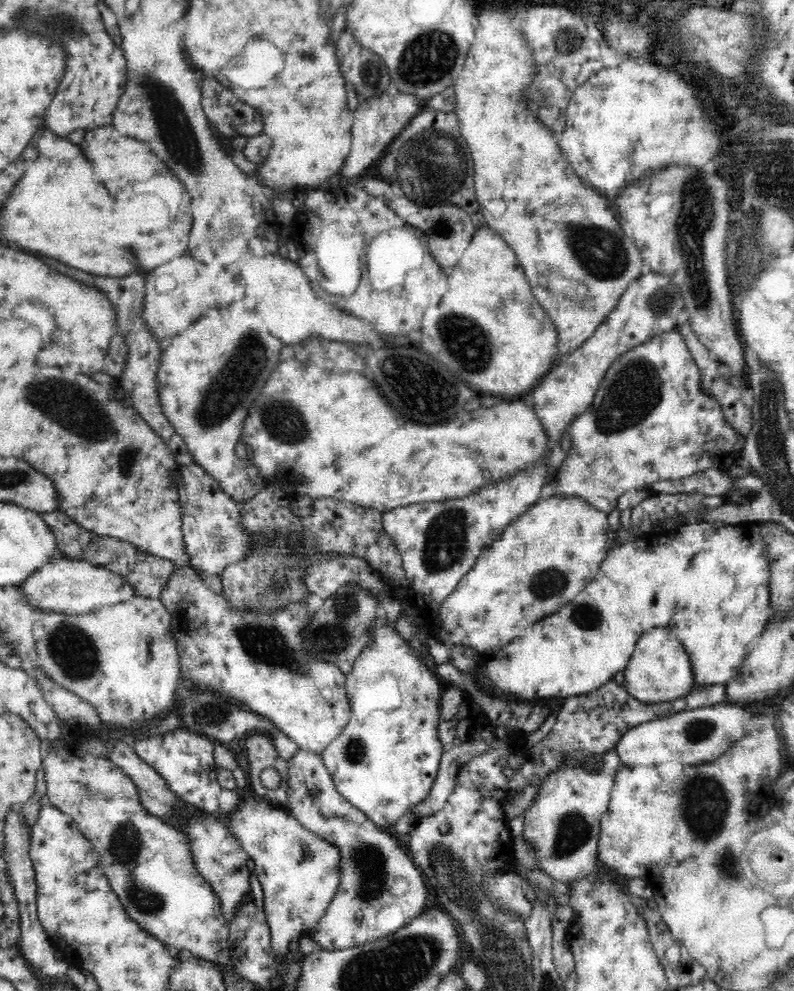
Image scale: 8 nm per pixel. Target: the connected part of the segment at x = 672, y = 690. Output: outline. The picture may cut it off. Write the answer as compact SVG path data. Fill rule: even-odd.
M652 628L640 636L626 666L626 691L640 702L666 702L686 696L694 688L694 672L684 645L672 638L668 628Z

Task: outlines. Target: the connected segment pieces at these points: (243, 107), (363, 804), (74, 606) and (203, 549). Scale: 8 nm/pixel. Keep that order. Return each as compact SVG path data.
M200 77L203 111L220 134L256 136L263 133L263 118L248 103L240 102L232 90L228 90L216 78Z
M376 618L370 628L368 646L347 675L348 696L351 704L360 704L362 700L354 700L354 696L358 696L356 692L364 694L364 690L360 690L364 688L364 680L376 680L384 672L390 672L400 684L402 706L390 712L376 712L376 718L364 720L360 720L358 714L351 714L344 730L320 754L336 790L379 827L394 825L428 796L445 750L438 739L438 725L440 698L446 684L409 645L397 633L394 623Z
M59 554L20 585L28 603L32 603L34 607L70 616L88 614L103 606L123 603L136 596L134 587L122 575L108 570L107 567Z
M196 462L181 465L179 471L180 527L189 564L206 576L220 577L226 566L239 562L248 552L250 535L240 524L241 503L228 496Z

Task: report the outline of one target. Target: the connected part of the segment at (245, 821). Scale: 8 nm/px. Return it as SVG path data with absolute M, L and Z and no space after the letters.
M246 793L240 807L228 817L228 825L234 838L255 862L255 874L263 890L263 911L271 932L273 953L278 960L289 956L290 942L309 934L324 916L330 902L336 896L340 884L340 849L308 830L285 808Z

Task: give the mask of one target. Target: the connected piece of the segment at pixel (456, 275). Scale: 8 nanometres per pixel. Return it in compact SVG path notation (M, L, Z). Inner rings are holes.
M488 226L477 227L477 231L473 234L472 242L470 242L470 244L466 247L466 250L461 254L461 257L458 259L458 262L456 263L456 266L452 268L452 272L448 274L447 281L448 281L448 292L446 292L446 294L442 296L442 300L440 300L440 304L438 304L438 318L442 316L442 318L440 318L440 326L438 326L438 322L436 322L438 318L434 318L434 310L432 310L432 314L428 314L430 318L426 318L426 320L422 322L422 348L424 348L424 350L426 350L428 354L432 354L432 356L434 356L434 358L436 358L438 362L446 364L446 366L448 366L448 368L450 368L452 372L456 372L456 374L458 374L458 376L460 376L460 378L462 378L462 380L464 380L464 382L466 382L466 384L468 384L468 386L470 386L472 390L480 390L480 392L488 392L488 394L494 394L494 396L502 396L504 400L512 400L512 398L514 398L514 400L520 400L522 396L524 396L524 401L529 400L533 388L546 376L546 374L548 374L548 372L550 372L550 370L552 370L552 368L556 366L557 330L556 327L553 325L552 319L548 316L546 312L544 312L542 305L538 304L536 297L533 295L533 292L531 291L531 286L529 285L529 282L525 277L524 269L522 269L521 266L519 265L519 260L517 259L516 253L510 248L510 245L508 245L506 241L504 241L504 238L501 237L501 234L498 234L495 230L492 230ZM498 300L500 300L500 302L508 300L508 302L506 302L506 304L504 304L504 306L502 306L502 308L498 310L498 306L494 306L494 302L498 302Z

